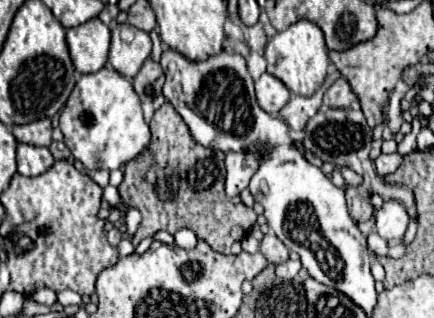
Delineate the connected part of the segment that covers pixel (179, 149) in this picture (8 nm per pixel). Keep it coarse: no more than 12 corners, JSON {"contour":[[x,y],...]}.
{"contour":[[170,102],[118,186],[142,224],[190,228],[214,252],[258,216],[226,204],[224,154],[196,144]]}

